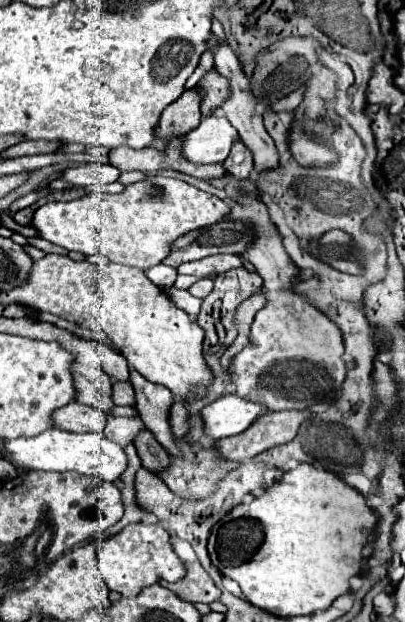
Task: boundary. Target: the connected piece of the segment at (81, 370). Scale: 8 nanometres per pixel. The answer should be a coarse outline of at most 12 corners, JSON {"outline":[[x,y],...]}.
{"outline":[[76,364],[76,400],[110,414],[112,378]]}

